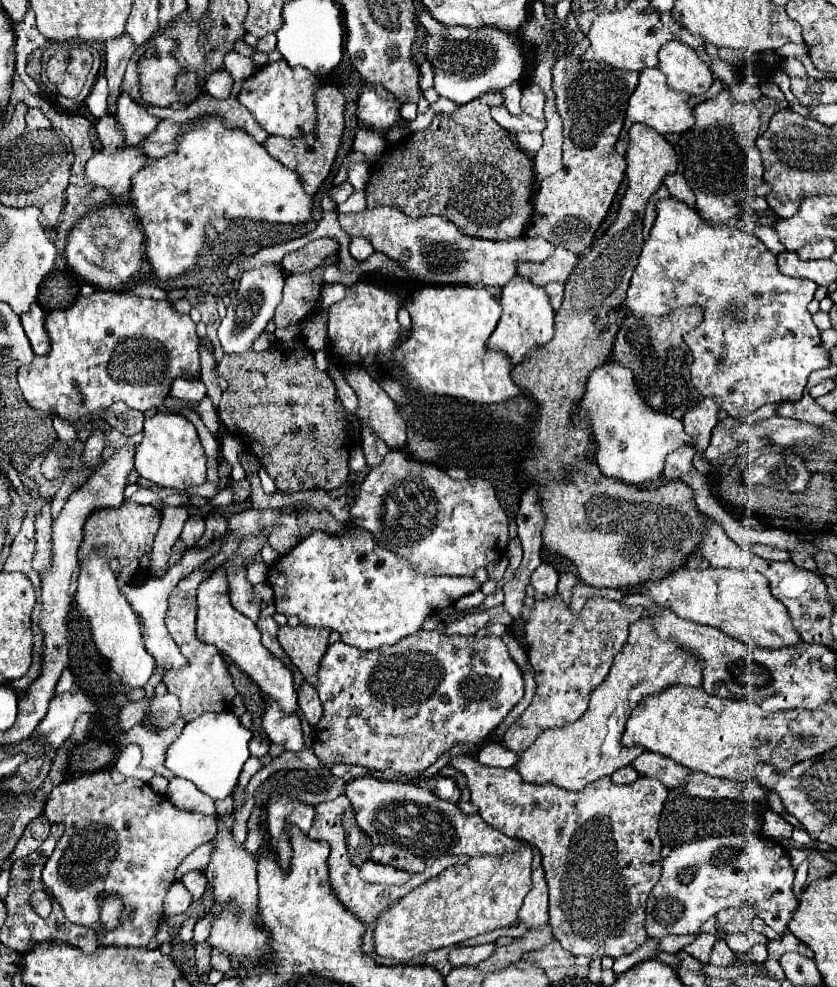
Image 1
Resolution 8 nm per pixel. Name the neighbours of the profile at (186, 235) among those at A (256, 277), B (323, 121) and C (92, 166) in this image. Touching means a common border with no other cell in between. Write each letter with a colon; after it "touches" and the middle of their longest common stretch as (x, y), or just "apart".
A: apart
B: touches (287, 168)
C: touches (134, 174)

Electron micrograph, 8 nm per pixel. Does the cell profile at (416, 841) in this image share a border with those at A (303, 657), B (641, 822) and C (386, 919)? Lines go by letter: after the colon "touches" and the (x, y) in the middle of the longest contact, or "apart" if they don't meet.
A: apart
B: touches (497, 829)
C: touches (497, 853)

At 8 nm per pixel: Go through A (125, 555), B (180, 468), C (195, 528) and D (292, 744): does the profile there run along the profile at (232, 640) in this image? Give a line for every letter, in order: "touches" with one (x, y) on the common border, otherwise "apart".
A: apart
B: apart
C: apart
D: touches (279, 707)

